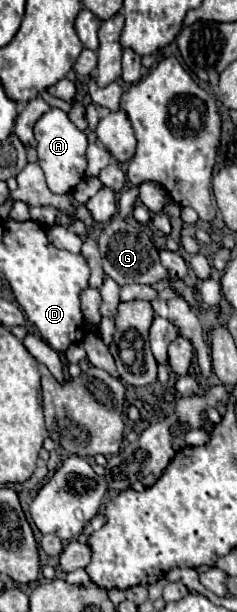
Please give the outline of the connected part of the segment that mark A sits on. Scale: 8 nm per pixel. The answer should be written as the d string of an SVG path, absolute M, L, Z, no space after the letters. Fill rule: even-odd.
M52 108L46 112L34 126L34 136L38 140L38 164L46 174L46 184L54 194L66 194L76 188L76 184L84 178L86 170L86 134L80 132L66 116L66 112Z

